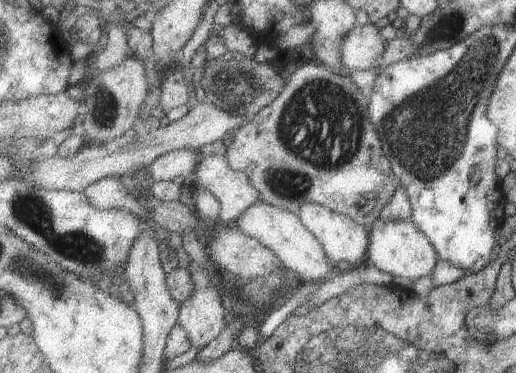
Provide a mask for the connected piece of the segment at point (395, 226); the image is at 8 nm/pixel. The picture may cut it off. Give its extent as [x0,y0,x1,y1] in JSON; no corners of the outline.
[368,217,438,280]

